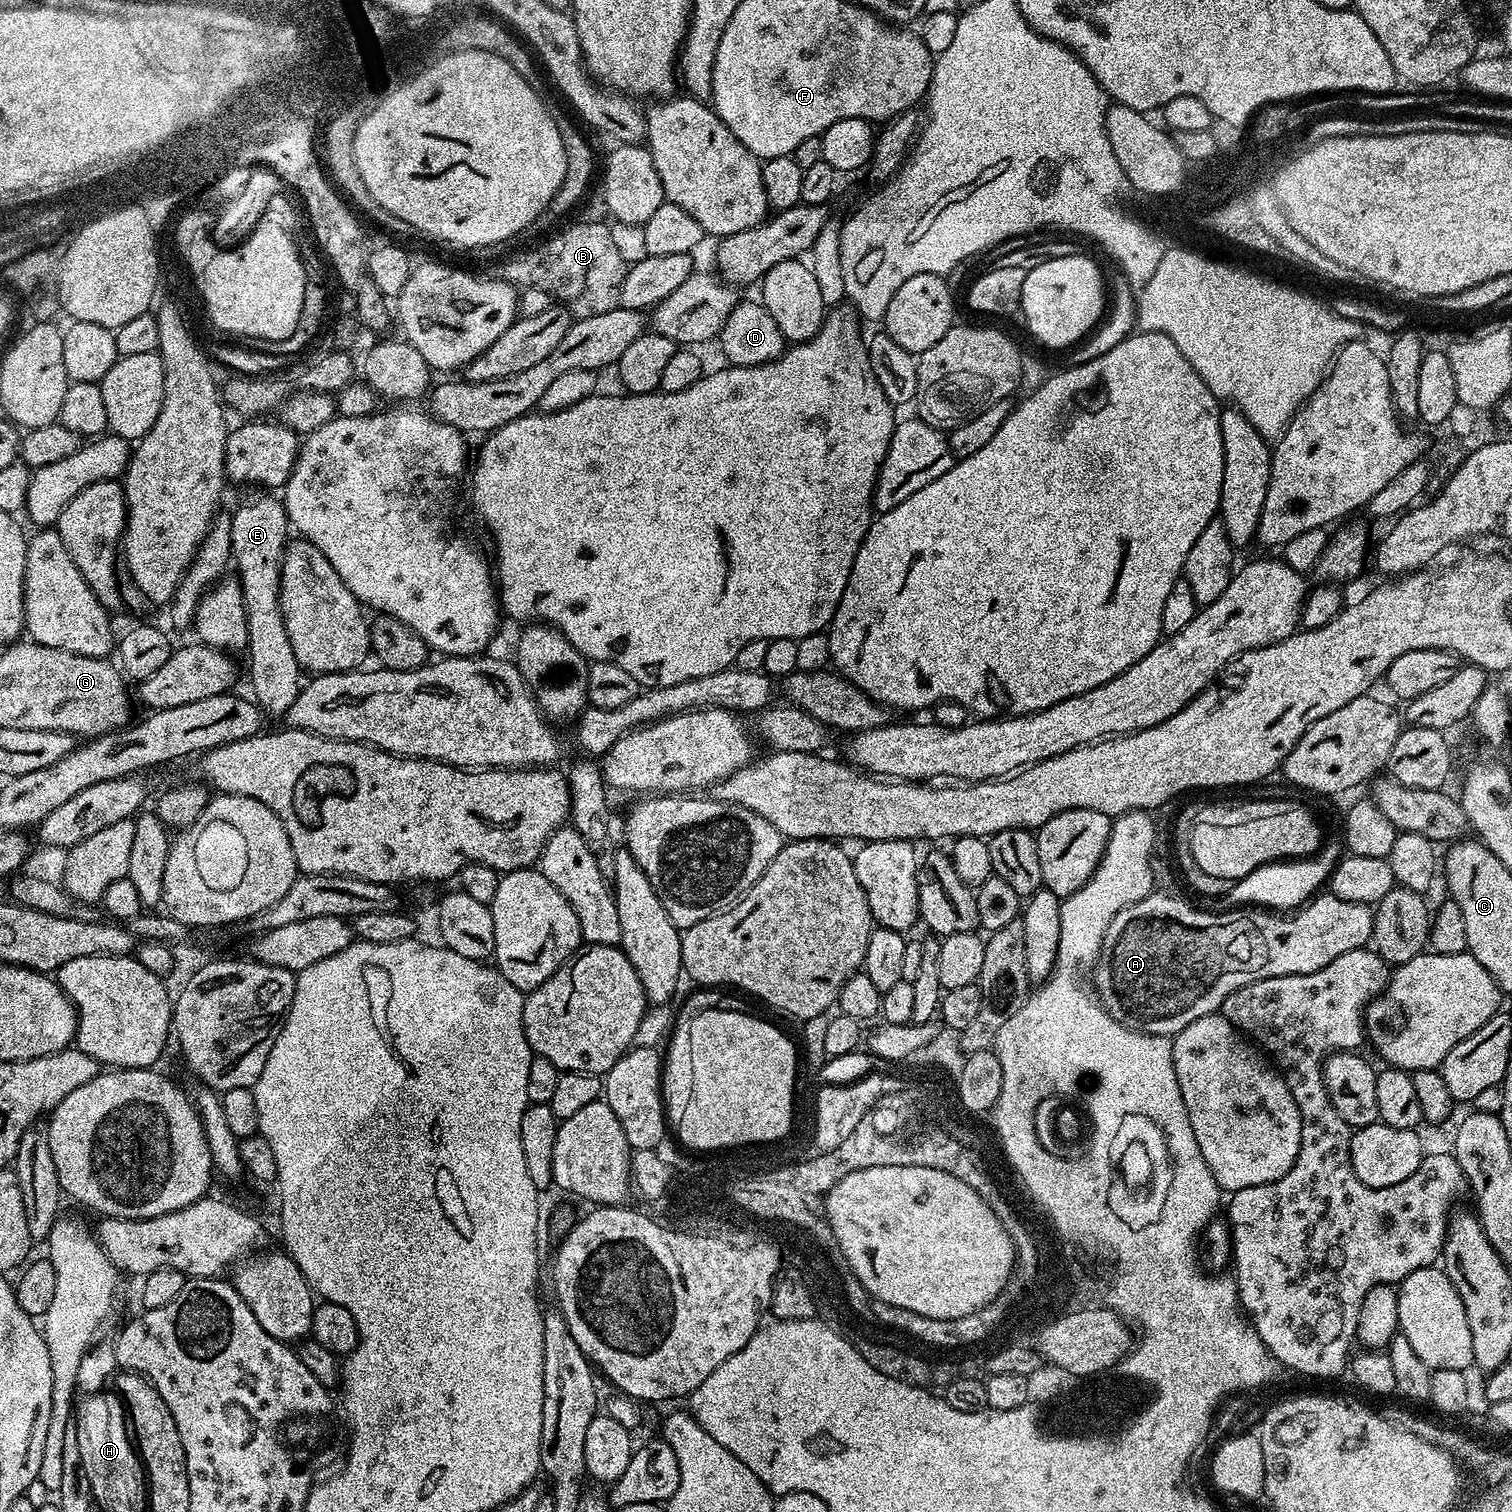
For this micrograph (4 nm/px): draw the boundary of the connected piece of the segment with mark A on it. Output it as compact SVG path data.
M1153 894L1123 908L1113 918L1100 943L1100 957L1091 969L1095 995L1104 1009L1122 1026L1151 1036L1175 1037L1190 1022L1219 1013L1224 1000L1234 990L1275 976L1310 974L1330 966L1338 954L1358 950L1369 943L1366 908L1331 894L1309 899L1297 916L1273 914L1268 910L1229 910L1224 913L1200 912L1188 900Z

